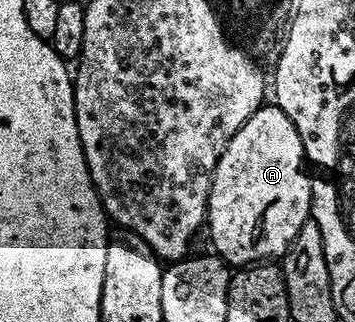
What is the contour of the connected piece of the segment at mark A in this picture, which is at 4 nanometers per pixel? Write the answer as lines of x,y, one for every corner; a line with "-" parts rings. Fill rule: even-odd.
263,104
259,106
258,111
232,136
232,140
228,140
228,148
224,148
224,152
220,156
220,160
216,164
214,174
212,175
204,226
207,231
210,229
210,242
214,245
212,247
213,253
234,268
245,268
251,264
265,263
267,260
281,259
282,255
289,250
290,245
294,243
294,238
300,232
300,228
311,217
310,179
311,175
308,173
306,153
302,147
300,136
292,124
292,120
288,120
286,113
276,104

